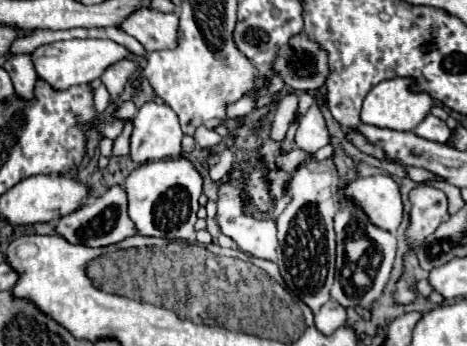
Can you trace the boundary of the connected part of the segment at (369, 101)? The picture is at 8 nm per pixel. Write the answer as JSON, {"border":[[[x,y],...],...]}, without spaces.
{"border":[[[399,77],[399,79],[381,81],[365,97],[363,109],[361,109],[361,121],[375,125],[375,127],[395,129],[395,131],[413,131],[427,117],[431,103],[433,103],[433,99],[427,93],[411,93],[409,91],[409,79]]]}

